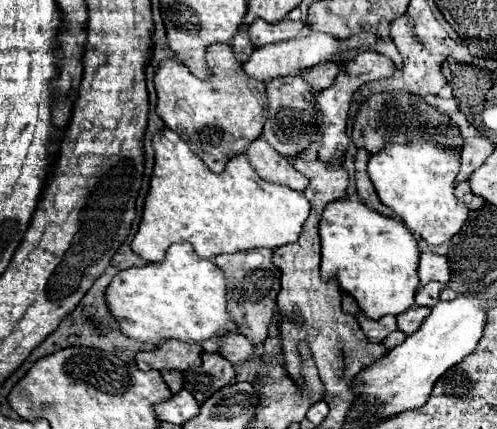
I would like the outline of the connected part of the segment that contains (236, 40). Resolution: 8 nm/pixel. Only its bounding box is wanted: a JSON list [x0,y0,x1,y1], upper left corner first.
[231,28,255,64]

